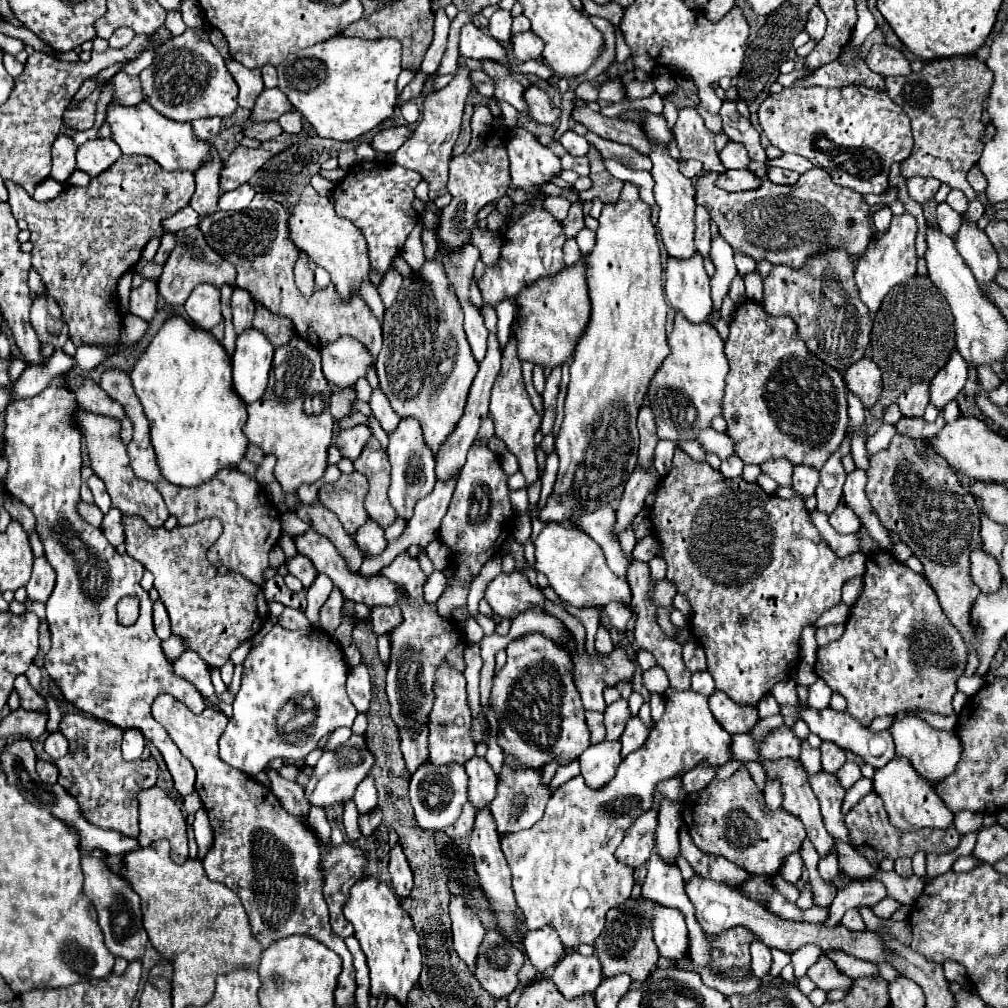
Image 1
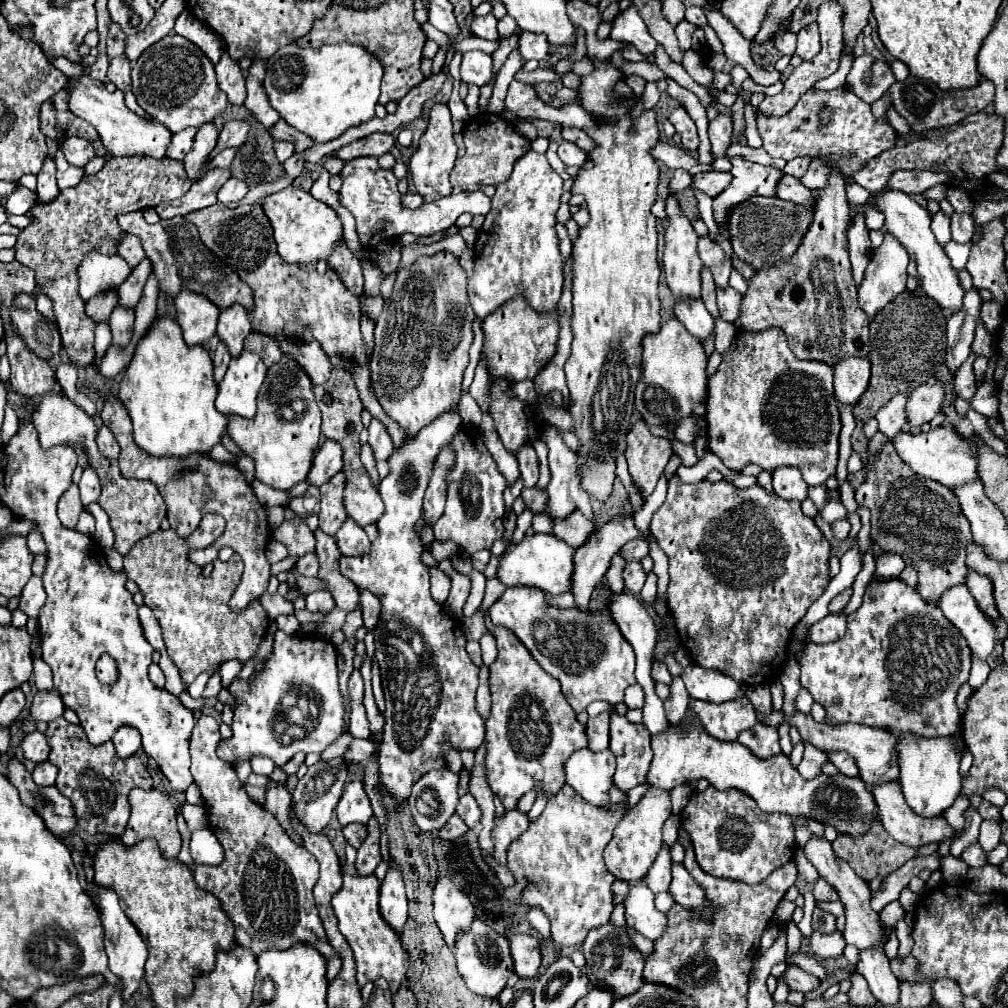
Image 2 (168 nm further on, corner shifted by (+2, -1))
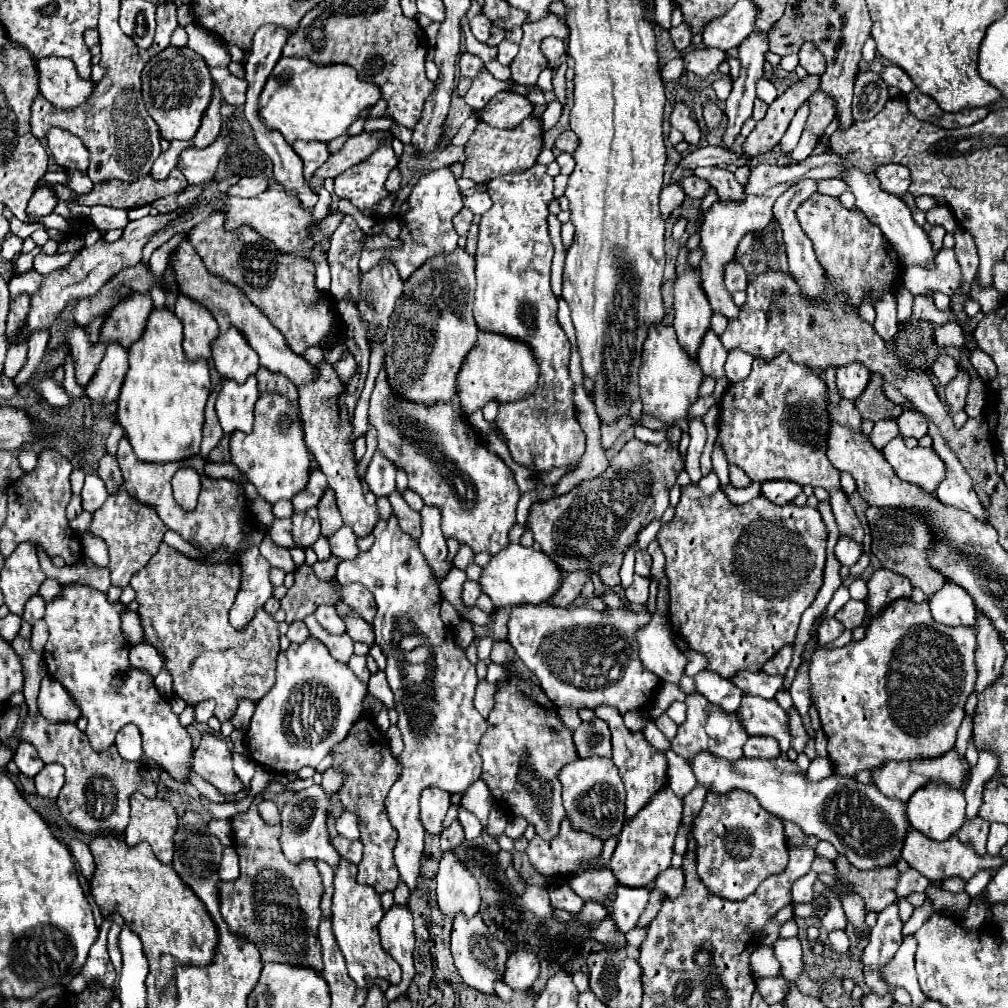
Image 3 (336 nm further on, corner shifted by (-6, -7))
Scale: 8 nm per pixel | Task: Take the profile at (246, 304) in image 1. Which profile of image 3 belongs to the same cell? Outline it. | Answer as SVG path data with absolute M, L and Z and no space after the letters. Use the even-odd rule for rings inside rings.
M235 328L223 332L211 344L211 356L213 368L219 372L219 376L235 380L237 384L243 384L259 368L257 354L253 352L253 348L249 348L243 334Z

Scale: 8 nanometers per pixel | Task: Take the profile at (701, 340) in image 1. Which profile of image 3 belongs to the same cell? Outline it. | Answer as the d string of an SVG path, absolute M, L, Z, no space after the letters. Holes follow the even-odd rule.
M653 324L641 352L639 368L639 396L643 402L643 412L663 422L677 418L687 418L687 408L697 400L697 390L703 382L703 372L695 360L691 360L675 340L673 326Z

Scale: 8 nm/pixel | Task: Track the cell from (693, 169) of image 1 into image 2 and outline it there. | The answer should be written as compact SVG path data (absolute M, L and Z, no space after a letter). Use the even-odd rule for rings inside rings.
M675 170L673 178L671 178L671 182L669 182L669 190L671 190L671 192L679 192L679 190L691 186L691 178L693 178L693 176L687 174L687 170Z

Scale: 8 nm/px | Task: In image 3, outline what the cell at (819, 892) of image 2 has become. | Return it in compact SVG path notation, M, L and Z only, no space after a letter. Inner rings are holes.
M807 872L807 876L795 880L795 886L791 886L793 902L811 902L813 900L813 882L815 880L817 880L815 872Z

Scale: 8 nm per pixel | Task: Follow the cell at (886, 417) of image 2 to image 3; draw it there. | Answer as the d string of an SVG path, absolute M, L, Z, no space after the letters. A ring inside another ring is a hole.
M881 420L881 422L875 422L873 432L869 434L869 440L871 440L871 446L875 450L879 450L889 440L893 440L895 436L897 436L897 424L895 424L895 420Z

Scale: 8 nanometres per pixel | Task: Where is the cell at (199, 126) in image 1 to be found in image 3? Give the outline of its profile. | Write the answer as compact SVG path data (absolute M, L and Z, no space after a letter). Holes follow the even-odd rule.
M171 142L171 148L169 148L167 152L163 152L163 154L155 160L155 164L153 164L153 168L151 168L149 174L155 176L155 180L165 180L167 174L175 168L179 154L181 154L185 148L189 148L189 146L191 146L191 142Z

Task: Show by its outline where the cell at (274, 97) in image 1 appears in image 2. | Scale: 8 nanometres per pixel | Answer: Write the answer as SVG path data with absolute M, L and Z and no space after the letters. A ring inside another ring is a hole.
M231 120L231 122L225 122L221 134L219 134L219 142L217 142L217 148L213 150L211 158L223 150L223 148L229 148L229 146L241 146L247 136L249 136L249 130L251 130L251 122L249 120Z

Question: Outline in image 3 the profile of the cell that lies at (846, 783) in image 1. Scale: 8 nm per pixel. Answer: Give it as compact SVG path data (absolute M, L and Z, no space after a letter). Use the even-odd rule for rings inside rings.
M815 758L807 770L807 778L809 780L823 780L827 776L833 774L833 766L827 758Z

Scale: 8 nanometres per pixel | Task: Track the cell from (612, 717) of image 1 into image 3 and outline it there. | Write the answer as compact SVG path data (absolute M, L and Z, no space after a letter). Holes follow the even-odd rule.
M593 718L591 722L583 722L573 732L573 736L579 758L589 758L589 756L611 758L611 734L603 720Z

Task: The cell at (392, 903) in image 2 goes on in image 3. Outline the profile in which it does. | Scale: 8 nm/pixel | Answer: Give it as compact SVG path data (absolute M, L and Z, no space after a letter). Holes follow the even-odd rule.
M395 904L389 912L385 912L383 920L379 922L379 934L383 950L387 950L387 954L391 954L403 970L401 982L397 986L389 986L389 990L385 992L385 998L391 1002L407 992L415 976L413 968L415 934L413 934L413 916L409 908Z

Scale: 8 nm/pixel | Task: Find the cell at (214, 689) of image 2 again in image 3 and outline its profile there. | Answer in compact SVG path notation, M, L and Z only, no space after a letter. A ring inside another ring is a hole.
M207 700L207 702L199 702L195 704L195 720L197 722L207 722L211 716L213 716L213 708L215 708L215 702Z

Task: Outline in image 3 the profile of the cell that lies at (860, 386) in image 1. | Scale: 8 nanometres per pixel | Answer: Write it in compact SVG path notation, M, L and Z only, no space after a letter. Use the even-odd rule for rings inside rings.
M855 362L843 368L837 368L837 390L845 400L855 400L869 382L869 370Z

